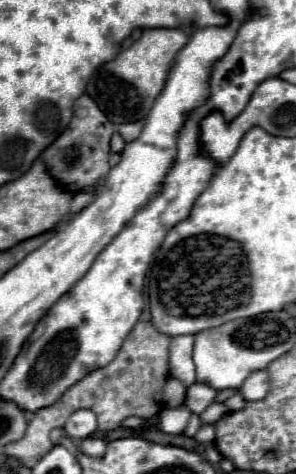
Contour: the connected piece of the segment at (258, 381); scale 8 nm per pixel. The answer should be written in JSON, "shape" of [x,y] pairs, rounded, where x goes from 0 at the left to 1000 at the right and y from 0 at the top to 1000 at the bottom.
{"shape":[[[858,783],[811,816],[811,829],[824,833],[831,846],[878,846],[885,838],[899,838],[905,825],[912,825],[912,808],[899,783]]]}

